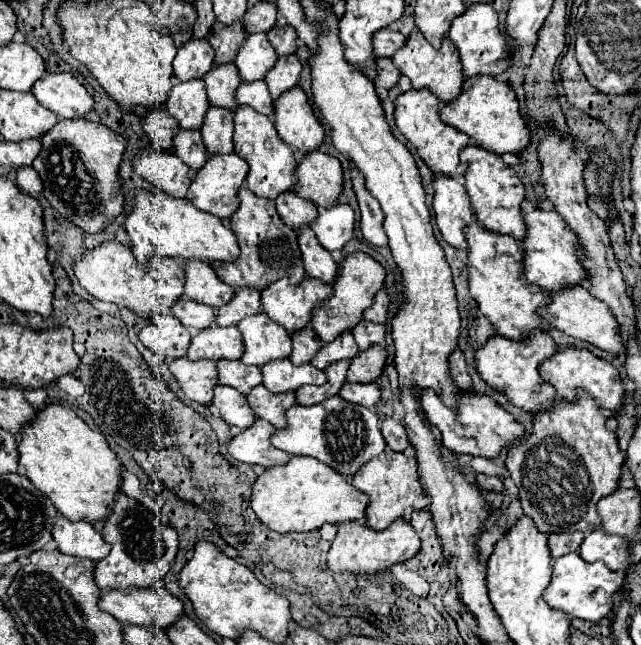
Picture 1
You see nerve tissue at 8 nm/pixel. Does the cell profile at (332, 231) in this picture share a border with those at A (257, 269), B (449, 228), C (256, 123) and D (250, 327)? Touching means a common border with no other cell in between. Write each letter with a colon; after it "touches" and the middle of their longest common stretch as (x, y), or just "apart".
A: apart
B: apart
C: apart
D: apart

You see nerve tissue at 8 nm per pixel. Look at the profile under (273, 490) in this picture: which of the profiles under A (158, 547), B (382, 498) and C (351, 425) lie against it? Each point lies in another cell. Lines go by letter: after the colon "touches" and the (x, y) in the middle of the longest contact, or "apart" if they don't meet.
A: apart
B: touches (363, 493)
C: touches (323, 463)

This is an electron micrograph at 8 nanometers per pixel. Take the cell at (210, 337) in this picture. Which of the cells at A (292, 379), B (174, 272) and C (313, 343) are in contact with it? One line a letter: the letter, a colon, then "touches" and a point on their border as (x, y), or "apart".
A: apart
B: apart
C: apart

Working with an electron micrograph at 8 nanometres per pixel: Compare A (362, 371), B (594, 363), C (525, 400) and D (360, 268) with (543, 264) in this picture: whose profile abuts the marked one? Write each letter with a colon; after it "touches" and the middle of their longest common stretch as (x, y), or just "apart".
A: apart
B: apart
C: apart
D: apart

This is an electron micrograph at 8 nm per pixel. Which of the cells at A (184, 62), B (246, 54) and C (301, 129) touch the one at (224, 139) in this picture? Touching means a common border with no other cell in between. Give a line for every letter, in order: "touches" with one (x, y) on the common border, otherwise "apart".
A: apart
B: apart
C: apart

